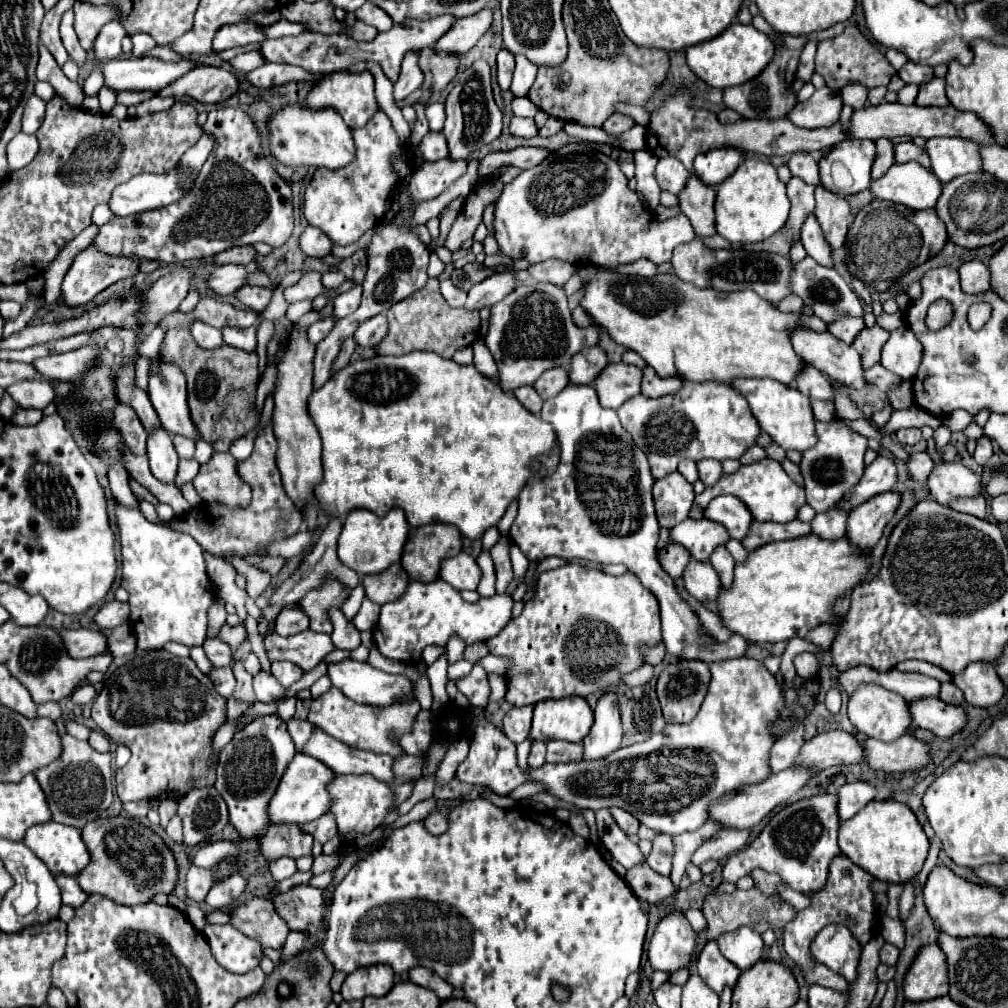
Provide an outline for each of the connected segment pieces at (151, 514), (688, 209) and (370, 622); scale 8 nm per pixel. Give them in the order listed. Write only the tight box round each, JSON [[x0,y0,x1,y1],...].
[[140,500,176,526],[680,174,716,238],[354,598,380,630]]

